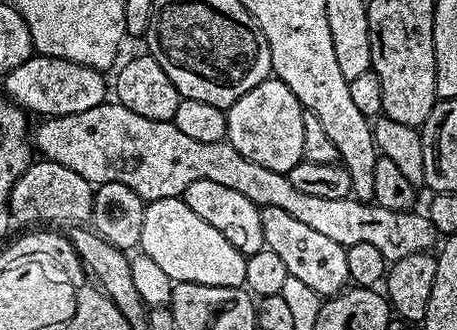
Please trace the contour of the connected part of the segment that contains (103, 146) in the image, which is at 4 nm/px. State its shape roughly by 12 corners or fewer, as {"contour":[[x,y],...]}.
{"contour":[[115,101],[54,115],[43,158],[145,201],[214,181],[389,264],[431,252],[434,225],[294,189],[227,141]]}

